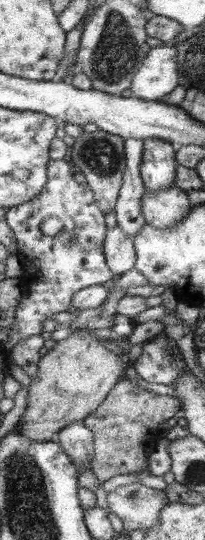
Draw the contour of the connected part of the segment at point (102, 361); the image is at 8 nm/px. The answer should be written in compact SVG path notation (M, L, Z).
M79 330L63 341L57 341L48 353L39 359L36 376L31 378L27 391L25 413L16 425L18 429L23 429L24 437L39 443L55 440L57 432L66 425L87 419L107 399L108 393L119 383L119 374L125 365L121 363L119 355L105 348L103 342L97 340L93 330Z

